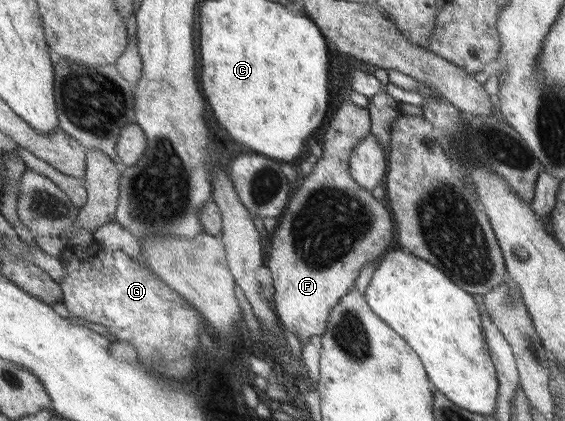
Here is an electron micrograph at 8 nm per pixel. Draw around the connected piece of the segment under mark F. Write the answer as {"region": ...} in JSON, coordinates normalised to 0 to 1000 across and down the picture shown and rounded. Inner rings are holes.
{"region":[[[609,242],[598,264],[581,306],[577,306],[577,318],[573,321],[572,366],[559,390],[554,392],[554,406],[550,413],[542,416],[538,430],[531,437],[527,454],[522,454],[520,468],[513,473],[512,489],[506,492],[506,506],[496,515],[488,542],[485,544],[485,558],[481,563],[481,594],[476,601],[476,618],[473,620],[471,651],[478,660],[485,679],[483,701],[483,724],[487,727],[488,755],[496,765],[499,781],[508,781],[517,789],[527,810],[540,822],[549,800],[563,796],[570,803],[582,770],[582,758],[586,753],[586,739],[598,717],[604,715],[612,698],[627,682],[627,663],[634,658],[637,639],[644,634],[653,620],[660,618],[662,610],[673,608],[676,596],[683,596],[694,577],[694,515],[687,506],[687,496],[676,487],[673,475],[667,475],[658,466],[655,454],[648,454],[644,444],[637,444],[627,428],[623,411],[618,406],[618,378],[625,366],[625,354],[651,321],[657,318],[658,309],[658,278],[653,273],[651,257],[634,254],[627,245]]]}

